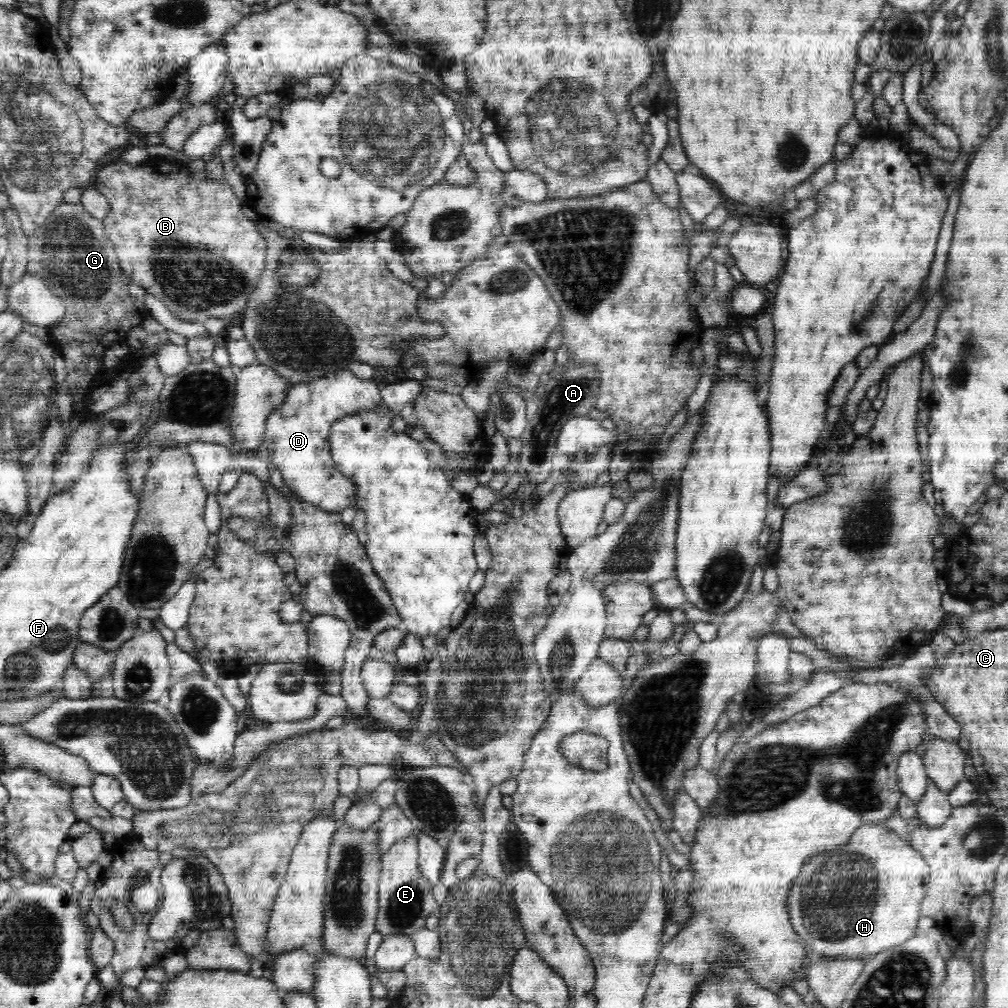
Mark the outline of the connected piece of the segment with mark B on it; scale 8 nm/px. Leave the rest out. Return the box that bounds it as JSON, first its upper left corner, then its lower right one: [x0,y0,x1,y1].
[93,158,267,322]

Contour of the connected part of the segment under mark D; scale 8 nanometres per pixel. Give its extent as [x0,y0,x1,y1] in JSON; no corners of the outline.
[264,368,383,513]

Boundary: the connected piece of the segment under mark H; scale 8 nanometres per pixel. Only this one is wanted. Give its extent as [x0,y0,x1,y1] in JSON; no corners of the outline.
[786,823,930,961]

